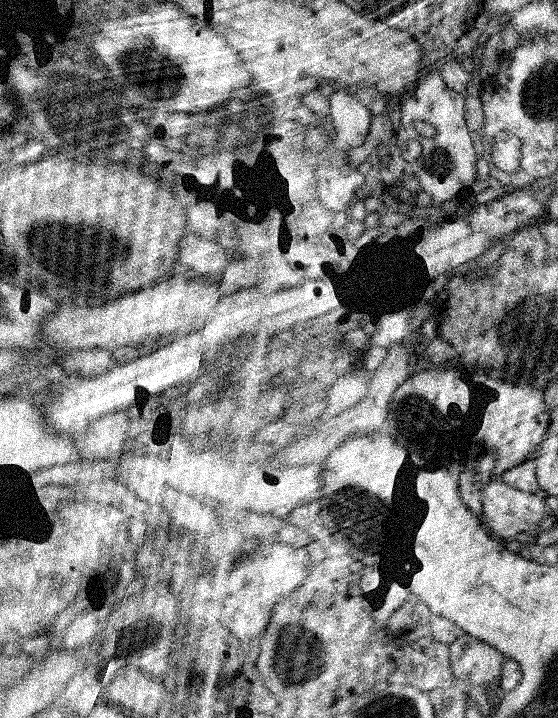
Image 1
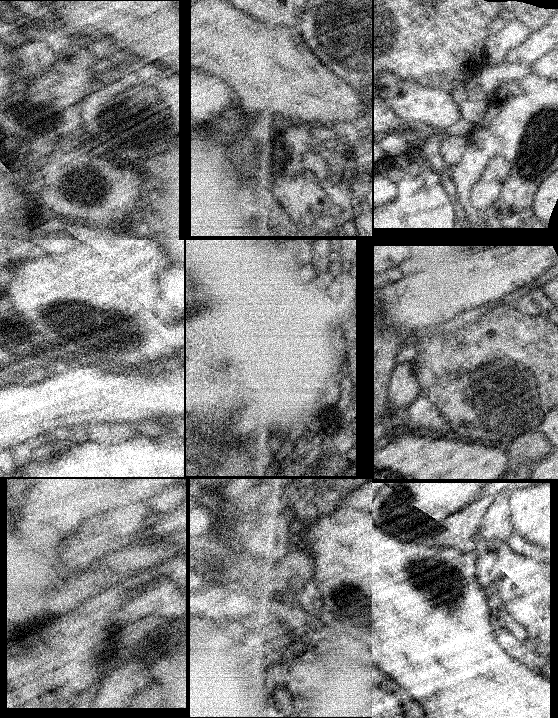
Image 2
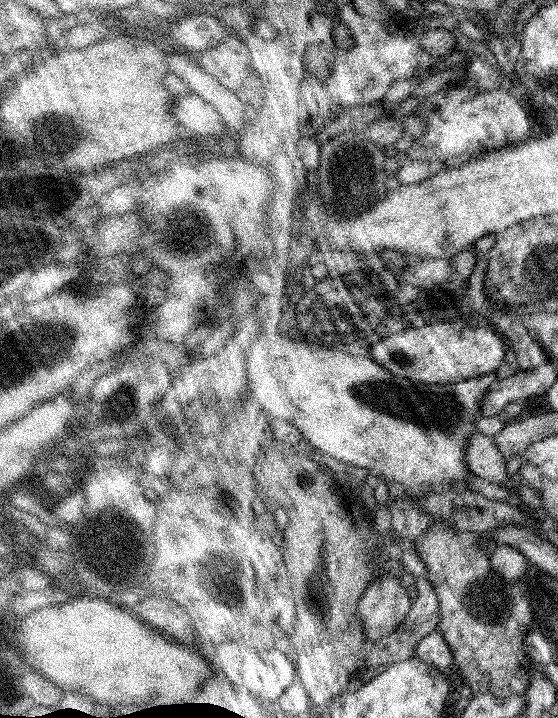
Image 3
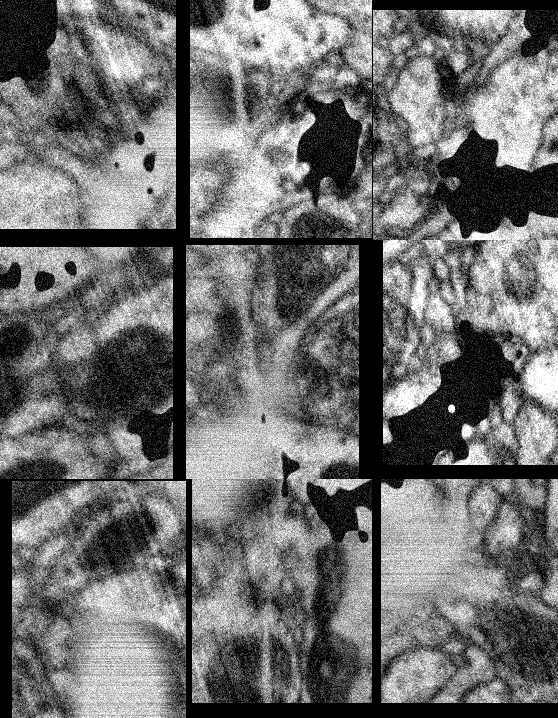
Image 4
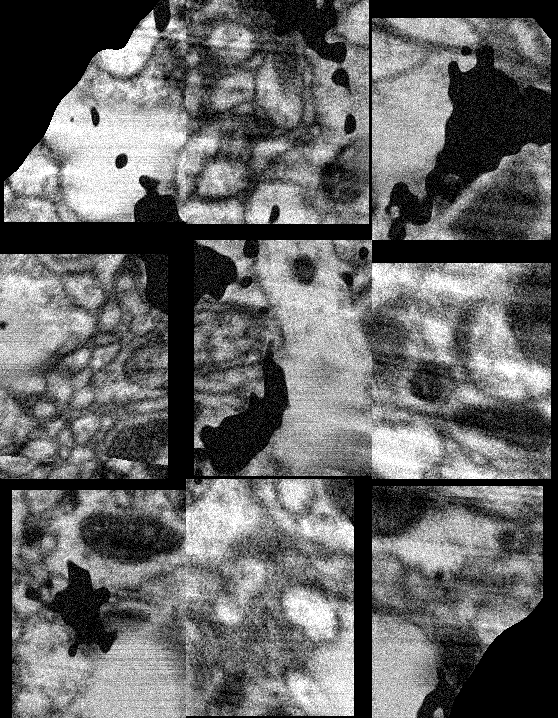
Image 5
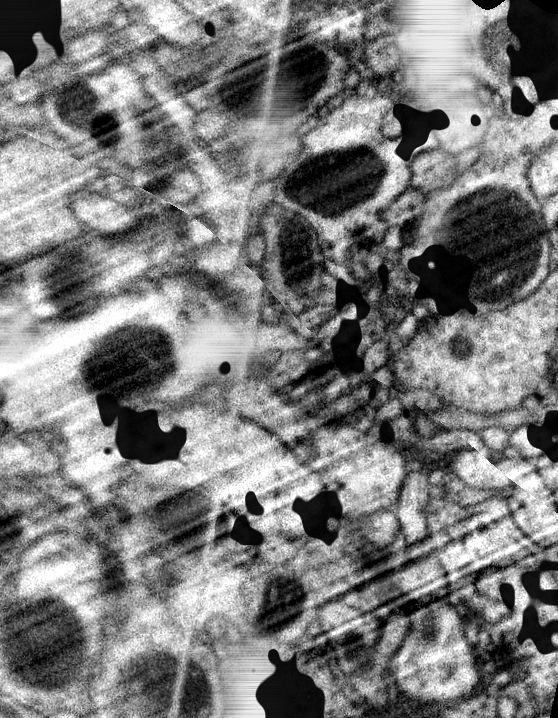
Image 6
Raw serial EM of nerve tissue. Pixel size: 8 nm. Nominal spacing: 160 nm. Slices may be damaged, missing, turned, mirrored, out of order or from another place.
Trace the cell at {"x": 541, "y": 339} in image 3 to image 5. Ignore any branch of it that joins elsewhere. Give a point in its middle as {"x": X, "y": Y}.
{"x": 83, "y": 287}

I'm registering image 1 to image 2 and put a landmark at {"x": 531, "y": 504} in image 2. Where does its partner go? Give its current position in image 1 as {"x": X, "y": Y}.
{"x": 554, "y": 454}

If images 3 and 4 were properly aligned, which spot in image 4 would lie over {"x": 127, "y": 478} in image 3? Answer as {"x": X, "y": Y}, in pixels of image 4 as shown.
{"x": 152, "y": 602}

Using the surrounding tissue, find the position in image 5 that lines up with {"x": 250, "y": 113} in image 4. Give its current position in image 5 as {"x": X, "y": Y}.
{"x": 144, "y": 618}

